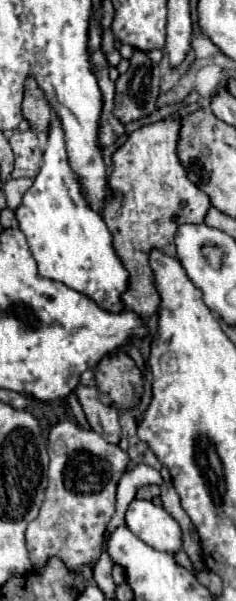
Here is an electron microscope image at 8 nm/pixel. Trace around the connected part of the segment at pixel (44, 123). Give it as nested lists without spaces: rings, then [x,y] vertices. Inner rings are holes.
[[[29,77],[27,79],[27,95],[25,95],[25,101],[23,101],[23,117],[29,121],[33,131],[47,133],[49,127],[51,127],[51,121],[53,121],[51,113],[53,111],[51,111],[49,103],[43,99],[43,93],[37,87],[35,79]]]

